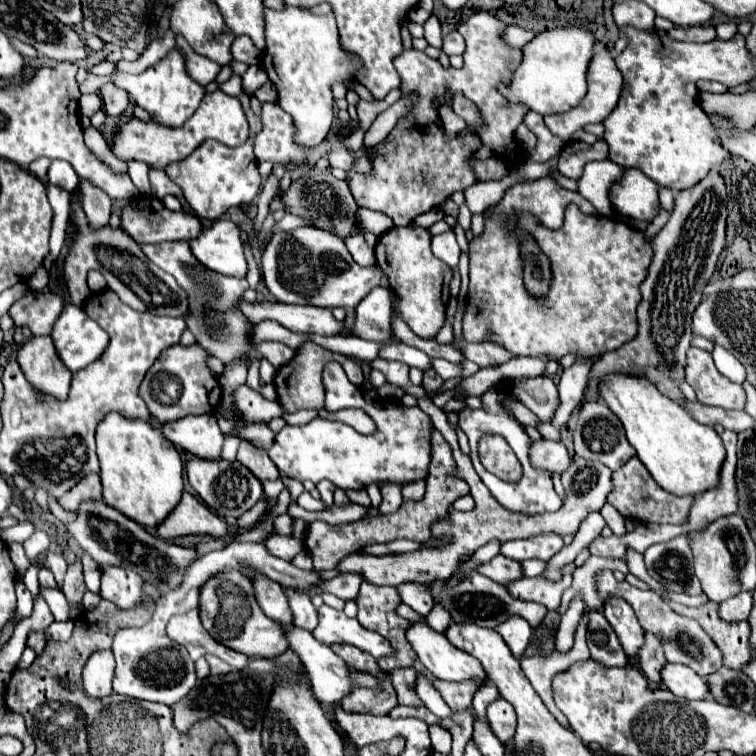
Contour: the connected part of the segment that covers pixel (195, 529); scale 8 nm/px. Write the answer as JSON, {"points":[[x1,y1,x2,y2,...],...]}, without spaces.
{"points":[[184,493,178,507,174,507,174,511,162,523,158,523,156,533,162,539,174,539,182,535,224,537,228,533,228,527,194,495]]}

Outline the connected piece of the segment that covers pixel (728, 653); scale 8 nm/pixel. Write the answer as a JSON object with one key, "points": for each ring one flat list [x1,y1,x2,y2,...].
{"points":[[668,601,668,603,676,613,696,619,706,629,706,633,712,637,712,641,720,647,726,667,742,671,742,667,750,659,750,647,748,647,750,625,748,625,748,621,726,623,718,615,720,605,714,601,706,601,706,605,700,605,700,607,686,607,686,605,672,603,672,601]]}

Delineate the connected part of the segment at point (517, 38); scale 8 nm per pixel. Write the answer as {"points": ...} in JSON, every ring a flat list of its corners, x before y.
{"points":[[508,27,504,33,502,33,502,41,510,47,518,47,522,49,532,37,536,37,534,31,526,31,526,29,520,29,520,27]]}

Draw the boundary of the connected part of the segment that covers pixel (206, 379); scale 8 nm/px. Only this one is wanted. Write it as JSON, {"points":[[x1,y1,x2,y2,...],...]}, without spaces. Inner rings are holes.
{"points":[[178,343,174,347,168,347,166,351,162,351,162,355,150,367,150,371,146,373,146,377,140,385,140,395,154,419,158,419,160,423,170,423,170,421,182,419,186,415,204,415,204,413,214,411,216,399,220,401,220,385,210,375,208,367,206,367,206,357,208,357,208,351,204,351,198,345,184,347],[166,381,176,383,176,387,178,387,176,397,168,395,168,391,164,387]]}

